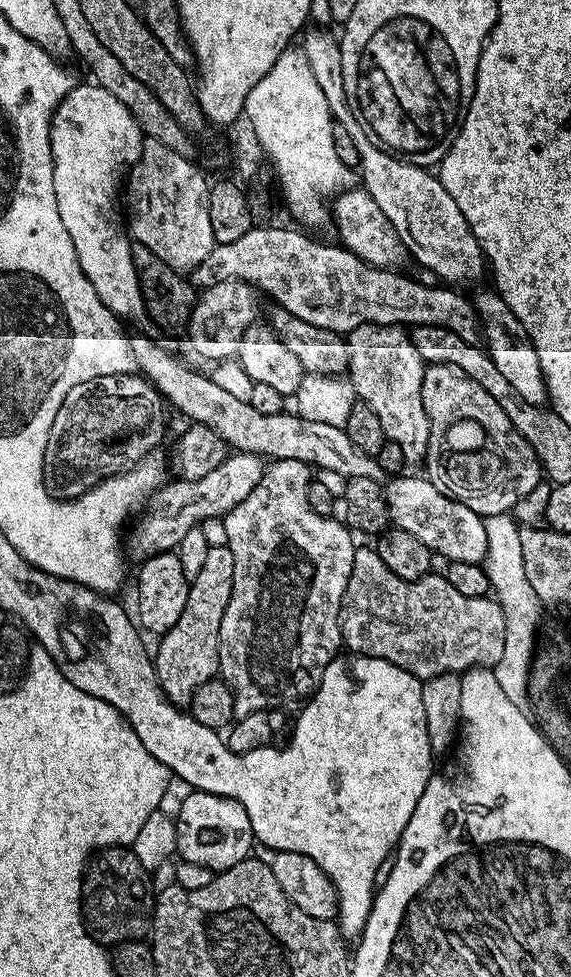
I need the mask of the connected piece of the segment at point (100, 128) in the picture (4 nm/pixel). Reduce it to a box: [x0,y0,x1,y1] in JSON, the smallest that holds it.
[50,82,146,323]

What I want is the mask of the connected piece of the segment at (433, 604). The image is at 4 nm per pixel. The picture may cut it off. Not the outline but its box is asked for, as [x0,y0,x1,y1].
[340,547,506,682]

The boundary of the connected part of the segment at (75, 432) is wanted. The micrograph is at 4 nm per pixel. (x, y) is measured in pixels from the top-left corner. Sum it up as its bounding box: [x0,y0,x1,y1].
[44,376,165,500]

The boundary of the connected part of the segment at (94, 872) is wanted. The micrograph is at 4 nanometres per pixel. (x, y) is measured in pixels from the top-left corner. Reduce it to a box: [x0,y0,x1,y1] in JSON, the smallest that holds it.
[80,846,154,944]

